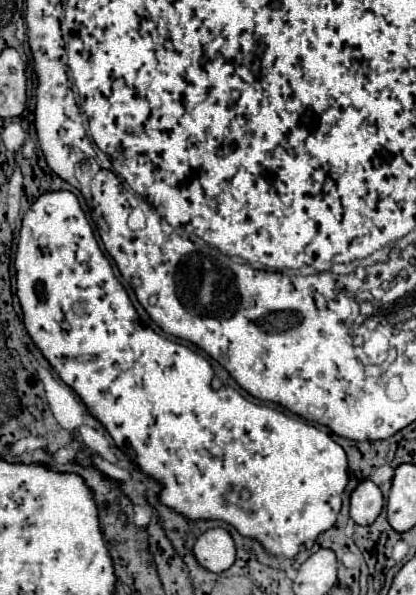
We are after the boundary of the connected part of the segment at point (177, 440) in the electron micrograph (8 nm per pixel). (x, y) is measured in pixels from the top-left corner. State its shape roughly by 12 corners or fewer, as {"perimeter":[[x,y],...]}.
{"perimeter":[[72,192],[24,214],[34,346],[162,484],[294,558],[350,482],[330,434],[138,319]]}

